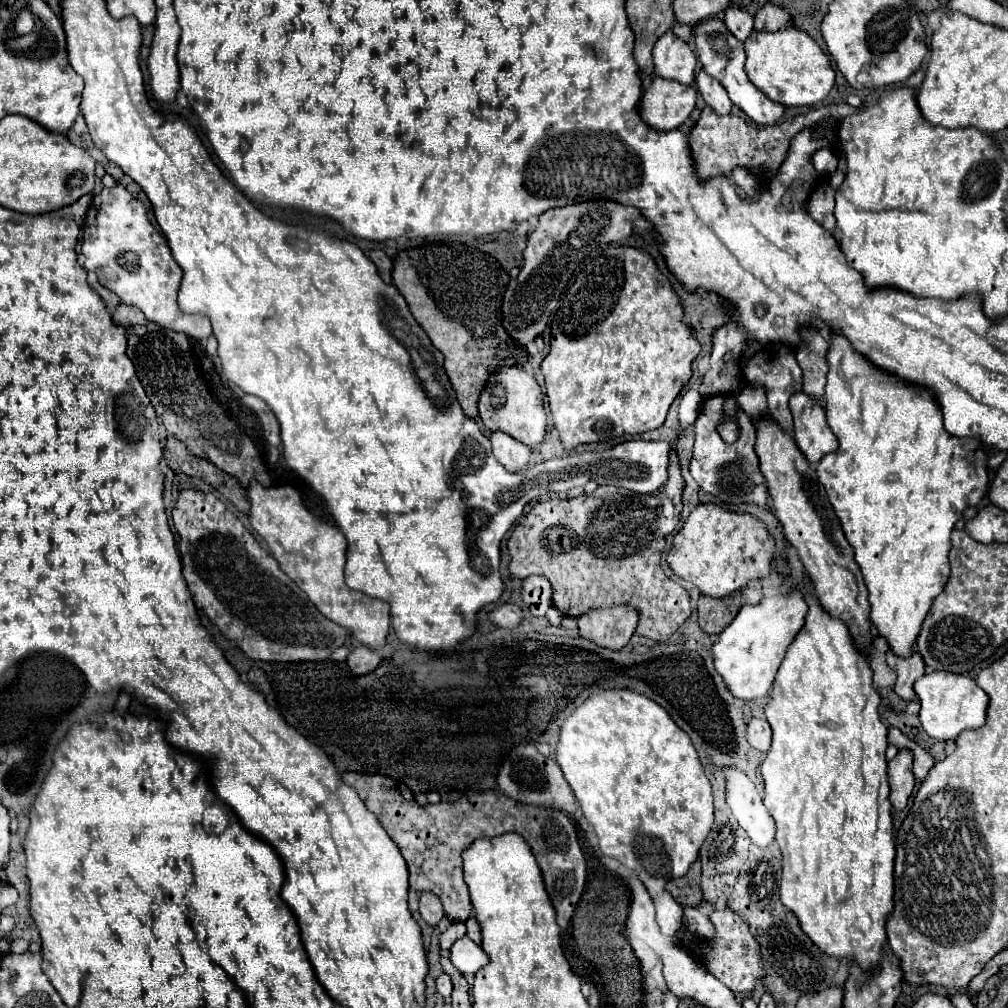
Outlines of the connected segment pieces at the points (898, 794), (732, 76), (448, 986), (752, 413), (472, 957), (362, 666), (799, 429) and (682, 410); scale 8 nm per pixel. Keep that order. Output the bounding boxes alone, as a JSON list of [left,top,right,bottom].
[[888,749,914,809],[694,19,784,125],[436,973,452,997],[736,389,768,423],[450,937,488,975],[346,647,380,675],[790,391,838,463],[678,389,702,431]]

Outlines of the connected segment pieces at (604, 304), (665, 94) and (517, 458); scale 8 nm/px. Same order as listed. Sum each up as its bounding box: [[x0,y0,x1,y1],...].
[[540,247,700,449],[638,77,696,133],[490,431,530,473]]

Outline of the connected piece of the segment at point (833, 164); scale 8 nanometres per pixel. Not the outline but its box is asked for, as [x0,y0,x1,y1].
[812,147,838,175]

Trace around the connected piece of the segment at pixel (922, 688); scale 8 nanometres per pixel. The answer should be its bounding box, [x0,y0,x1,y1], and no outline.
[914,671,988,741]

